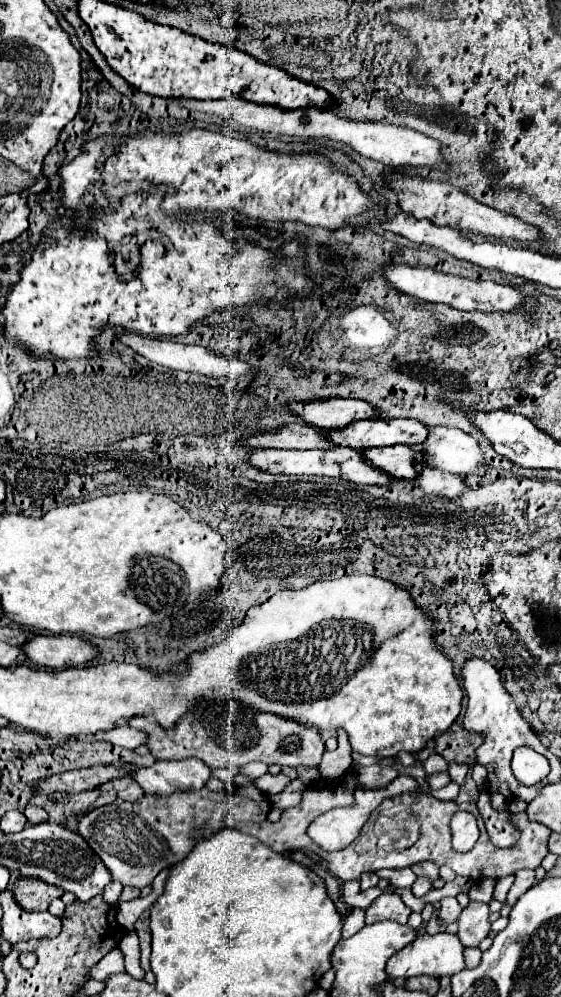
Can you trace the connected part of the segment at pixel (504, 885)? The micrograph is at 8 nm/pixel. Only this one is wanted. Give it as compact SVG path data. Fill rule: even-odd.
M506 876L506 878L500 878L500 880L496 882L494 898L496 898L498 902L506 902L506 896L508 896L508 890L510 890L512 882L514 882L514 876Z

